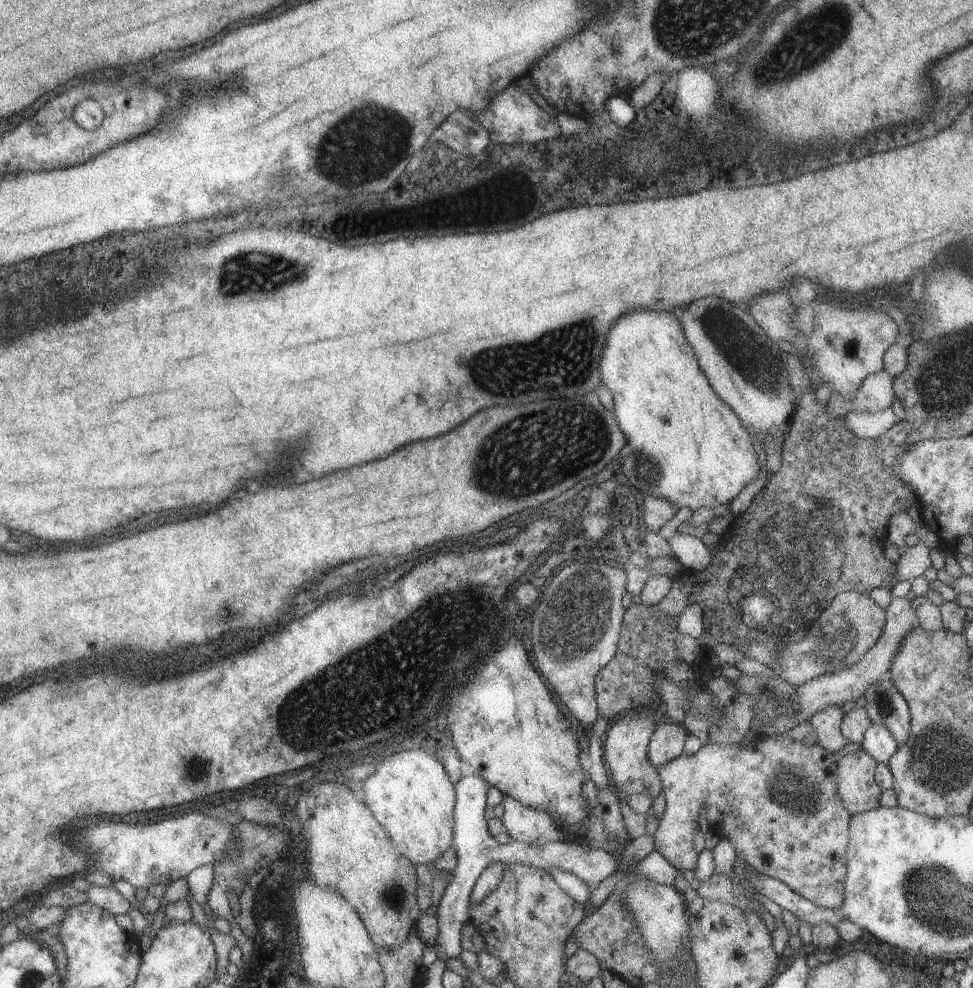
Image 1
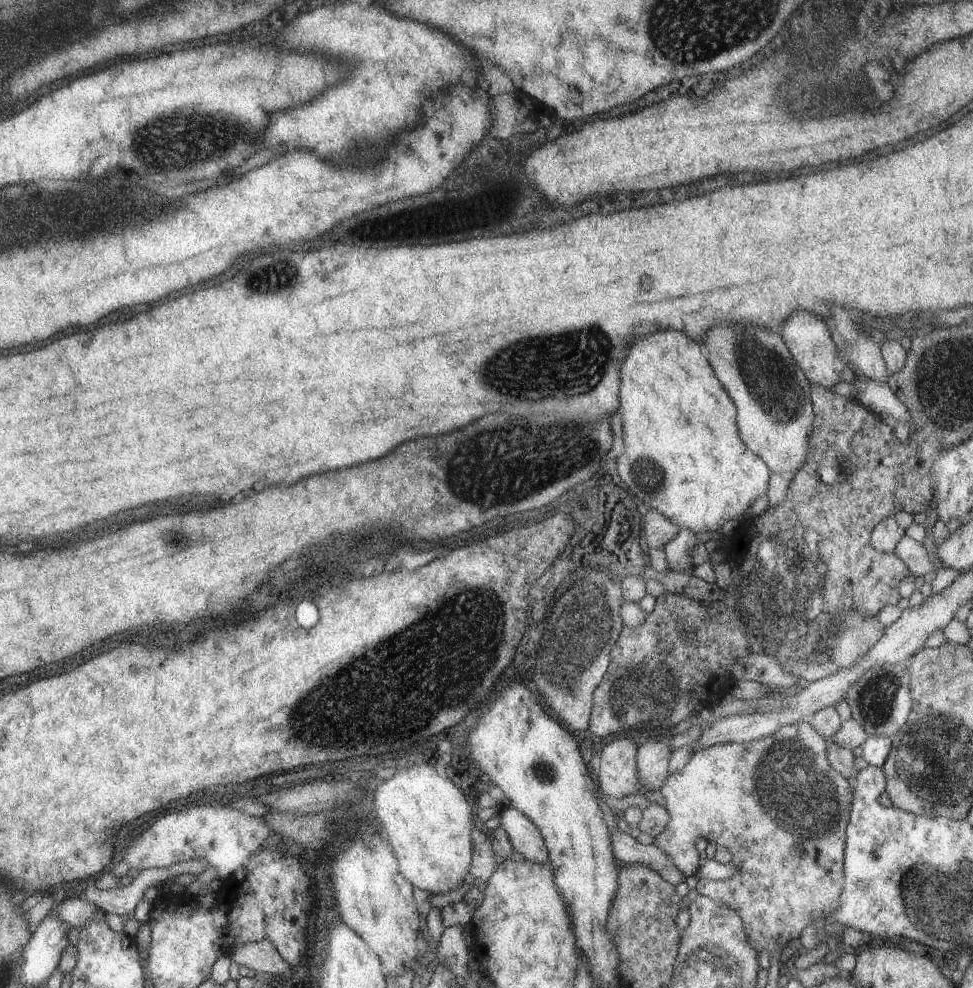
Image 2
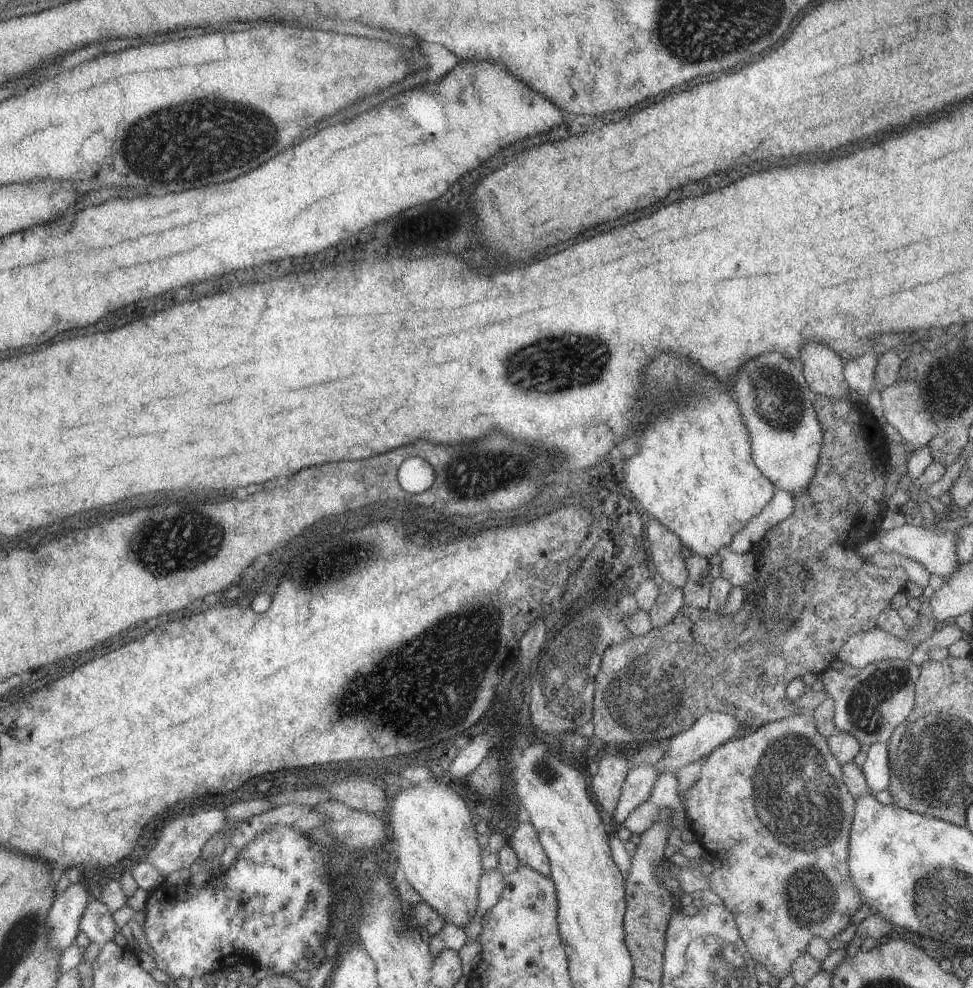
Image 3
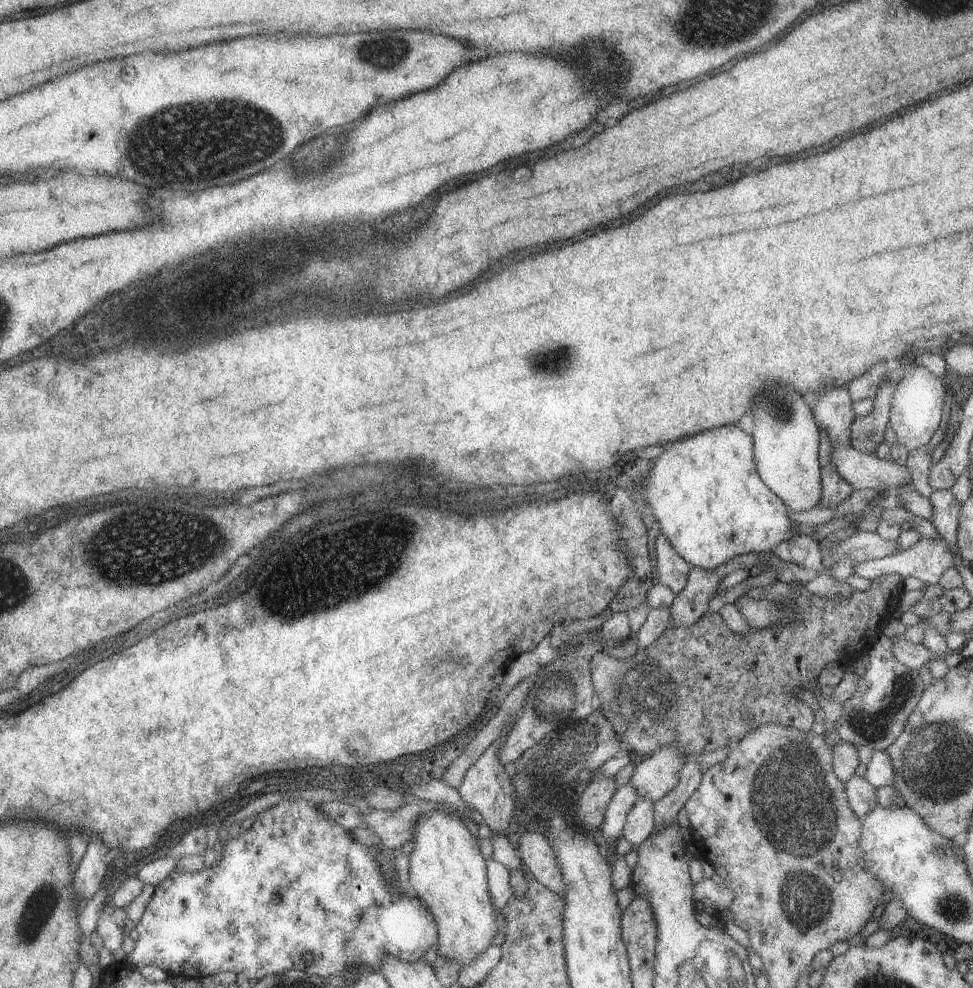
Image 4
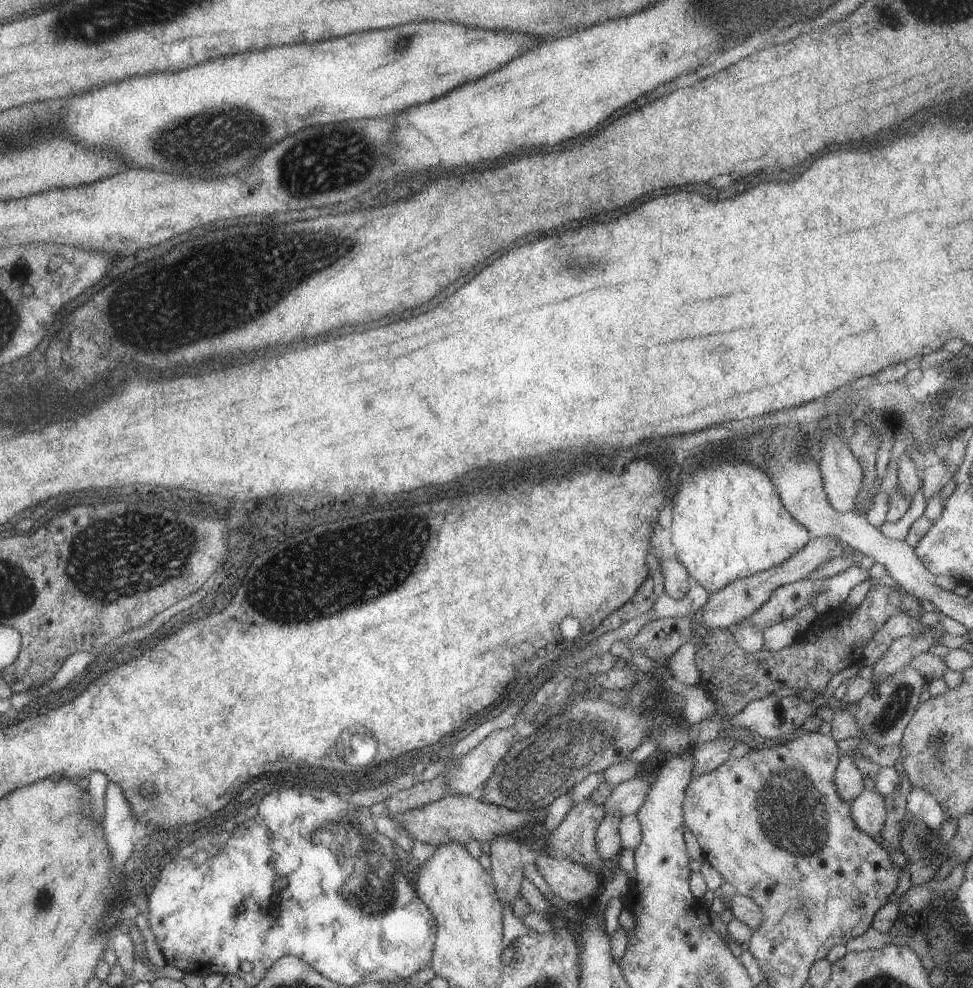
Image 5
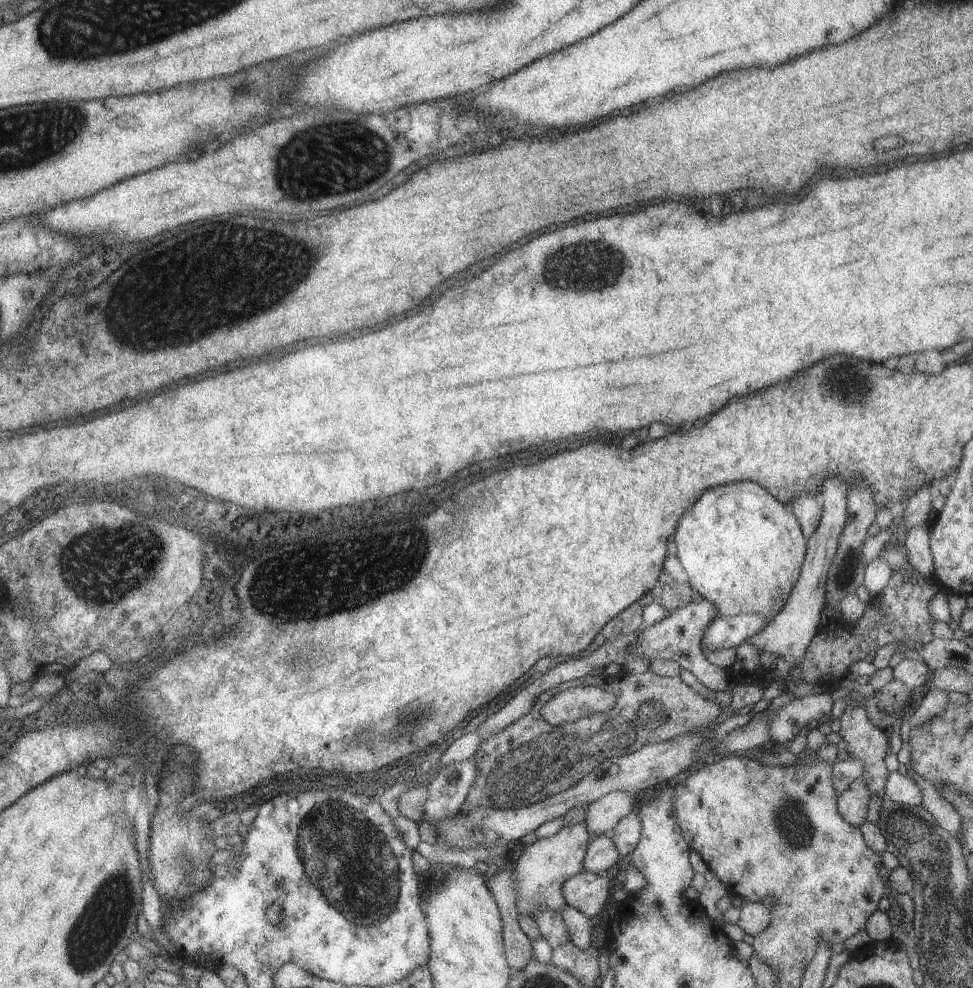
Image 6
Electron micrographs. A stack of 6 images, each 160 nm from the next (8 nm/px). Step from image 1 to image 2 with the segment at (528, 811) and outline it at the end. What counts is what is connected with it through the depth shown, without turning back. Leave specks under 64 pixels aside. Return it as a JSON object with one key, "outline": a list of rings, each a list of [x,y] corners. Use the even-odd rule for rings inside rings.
{"outline":[[[505,804],[499,808],[499,826],[508,836],[512,848],[523,859],[543,865],[548,860],[543,839],[537,827],[515,807]]]}

